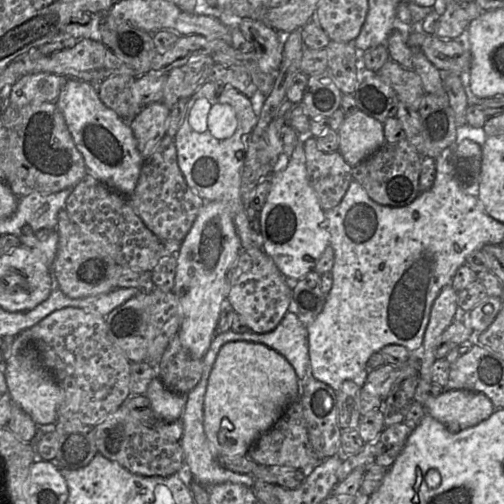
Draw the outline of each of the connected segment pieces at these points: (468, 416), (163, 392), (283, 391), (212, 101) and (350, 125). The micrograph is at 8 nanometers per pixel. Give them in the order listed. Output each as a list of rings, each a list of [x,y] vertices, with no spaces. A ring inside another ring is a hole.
[[[446,390],[439,397],[429,394],[422,402],[416,401],[439,422],[456,423],[462,429],[486,420],[496,410],[486,395],[468,390]]]
[[[158,376],[152,379],[145,395],[150,400],[157,419],[176,420],[182,418],[186,404],[185,395],[168,390]]]
[[[235,341],[226,343],[220,349],[217,358],[214,362],[212,371],[208,378],[208,385],[206,388],[206,394],[204,398],[204,430],[208,440],[210,441],[216,455],[224,455],[228,457],[232,456],[245,456],[251,447],[255,444],[258,438],[267,432],[282,416],[286,408],[296,399],[300,399],[302,392],[302,385],[297,378],[296,372],[290,363],[277,351],[267,347],[264,344]]]
[[[207,80],[192,97],[186,106],[186,112],[177,131],[174,141],[177,151],[178,166],[188,186],[206,202],[220,201],[229,207],[236,232],[241,241],[242,250],[258,247],[253,240],[253,229],[246,215],[246,207],[241,199],[241,173],[244,161],[237,158],[237,151],[246,151],[248,139],[258,122],[249,98],[230,85],[219,86]]]
[[[358,109],[345,115],[338,129],[339,152],[343,159],[352,167],[359,164],[386,141],[383,123]]]

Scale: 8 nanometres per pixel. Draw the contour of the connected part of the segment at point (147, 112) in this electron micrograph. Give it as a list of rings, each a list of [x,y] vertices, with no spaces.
[[[154,102],[142,110],[129,122],[140,154],[151,155],[166,135],[166,123],[170,109],[162,102]]]

